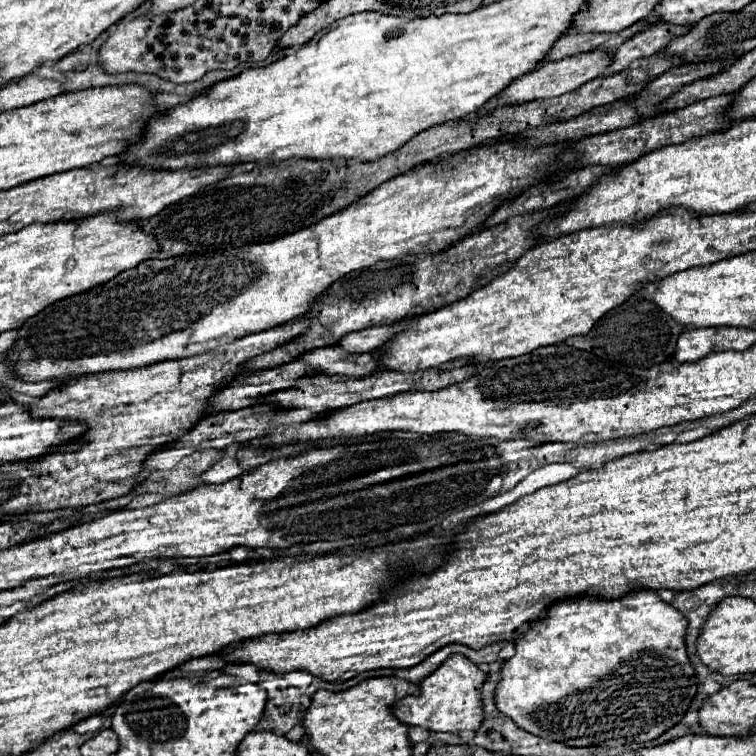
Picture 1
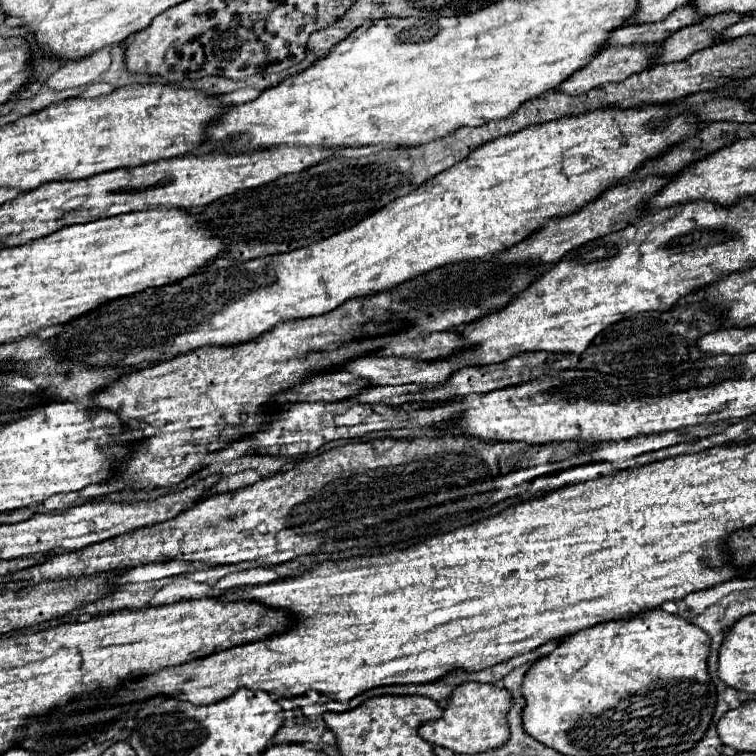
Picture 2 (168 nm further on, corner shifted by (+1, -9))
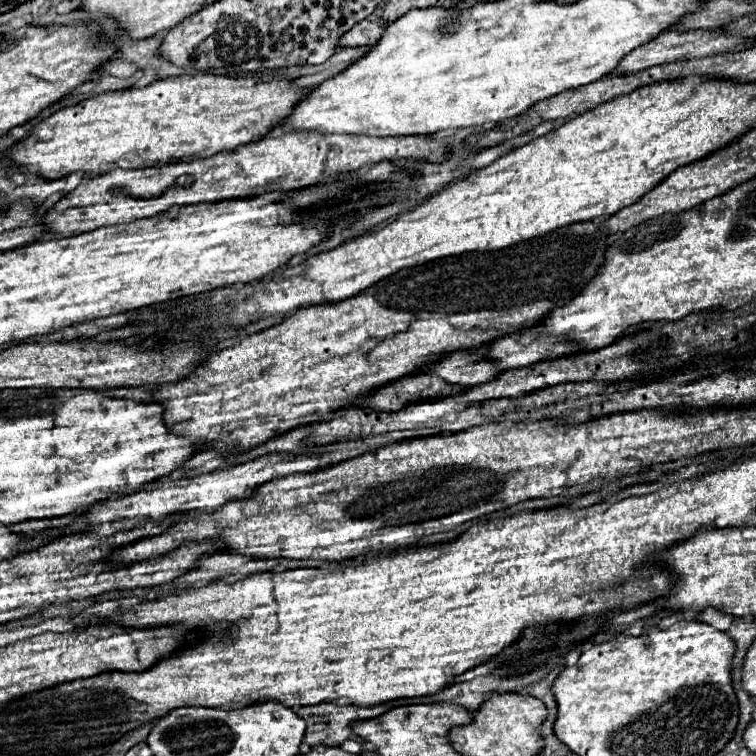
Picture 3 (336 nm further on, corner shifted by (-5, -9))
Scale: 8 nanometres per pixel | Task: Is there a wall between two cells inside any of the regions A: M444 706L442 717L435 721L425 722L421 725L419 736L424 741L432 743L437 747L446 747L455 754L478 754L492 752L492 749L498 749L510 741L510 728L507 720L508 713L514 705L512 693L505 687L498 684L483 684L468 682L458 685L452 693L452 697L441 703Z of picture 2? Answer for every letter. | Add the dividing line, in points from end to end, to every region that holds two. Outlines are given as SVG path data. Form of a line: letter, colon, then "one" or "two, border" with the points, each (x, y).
A: one

